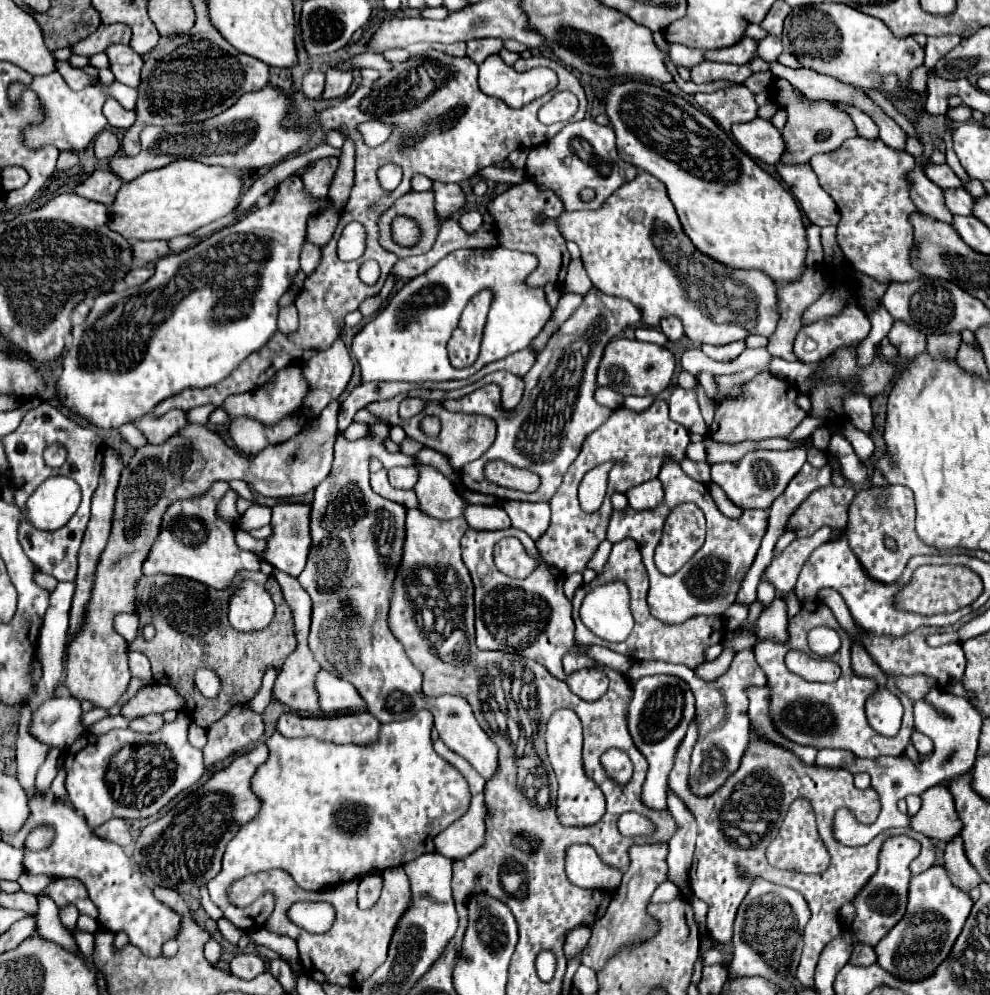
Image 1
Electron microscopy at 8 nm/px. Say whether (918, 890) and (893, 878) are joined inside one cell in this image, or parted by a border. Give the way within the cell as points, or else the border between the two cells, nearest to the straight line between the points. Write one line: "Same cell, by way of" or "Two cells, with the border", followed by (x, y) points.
Two cells, with the border (874, 947), (878, 946), (878, 943), (905, 915), (908, 902), (908, 885), (912, 875)

